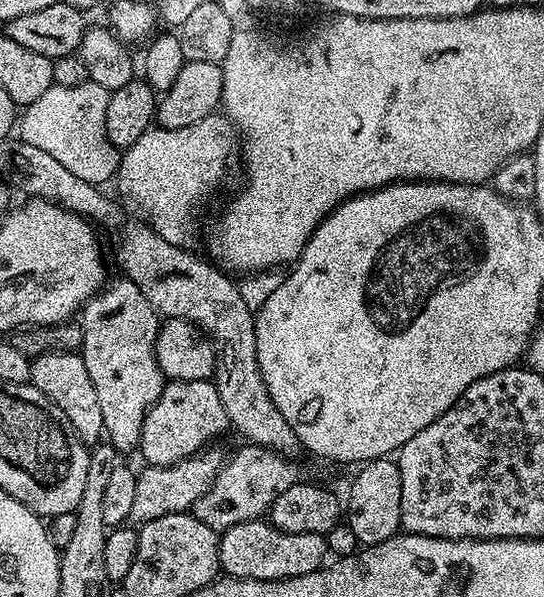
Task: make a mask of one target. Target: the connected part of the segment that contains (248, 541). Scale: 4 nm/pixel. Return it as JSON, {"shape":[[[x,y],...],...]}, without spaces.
{"shape":[[[266,519],[236,523],[236,527],[221,530],[218,539],[218,564],[221,572],[236,579],[283,581],[296,575],[308,575],[321,569],[327,561],[328,550],[323,534],[280,531]]]}

